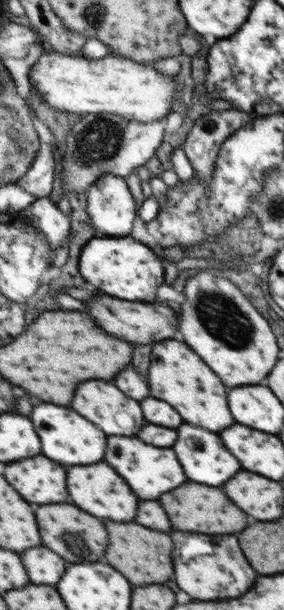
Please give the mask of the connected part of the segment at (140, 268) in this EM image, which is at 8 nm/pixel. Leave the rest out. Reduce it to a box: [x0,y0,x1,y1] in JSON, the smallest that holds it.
[79,236,163,303]

